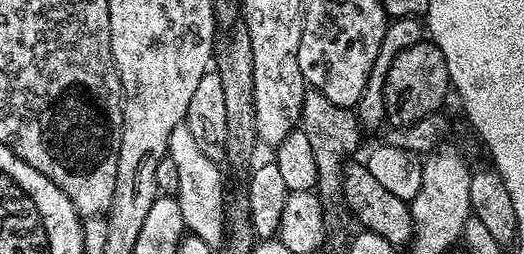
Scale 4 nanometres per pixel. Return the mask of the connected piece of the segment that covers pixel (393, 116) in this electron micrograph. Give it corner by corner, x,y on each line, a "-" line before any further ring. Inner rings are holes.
423,41
404,49
404,53
400,53
400,57
396,57
396,61
392,61
380,98
385,118
391,119
389,122
395,127
408,127
416,121
427,119
430,115
435,114
439,110
437,107
445,101
446,94
451,94
451,91
450,74
448,65
444,61
444,53
440,53
440,49
433,41

